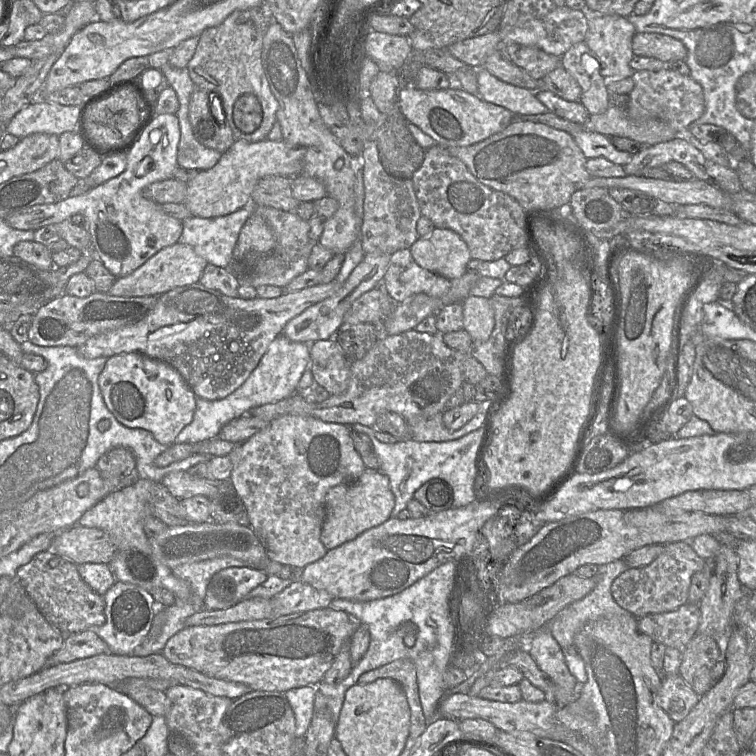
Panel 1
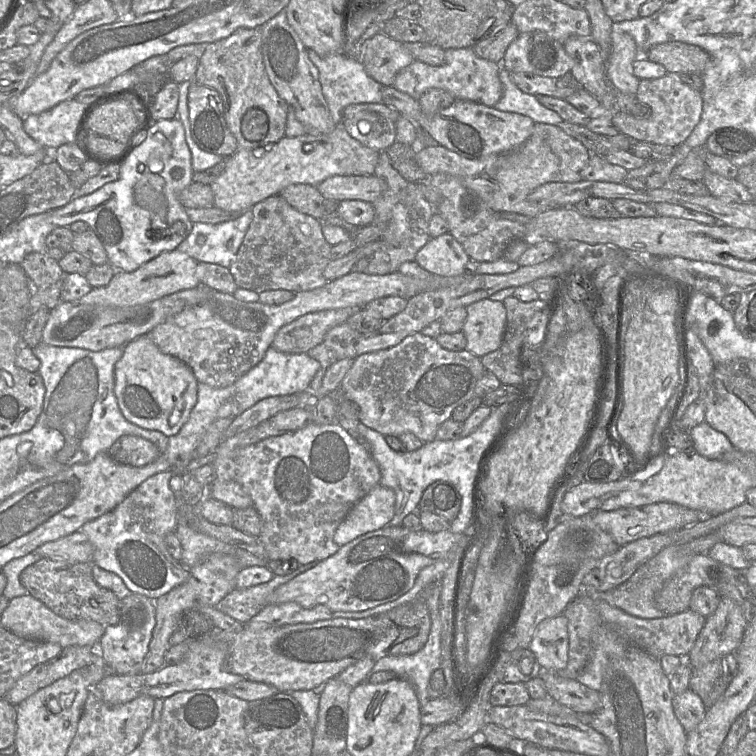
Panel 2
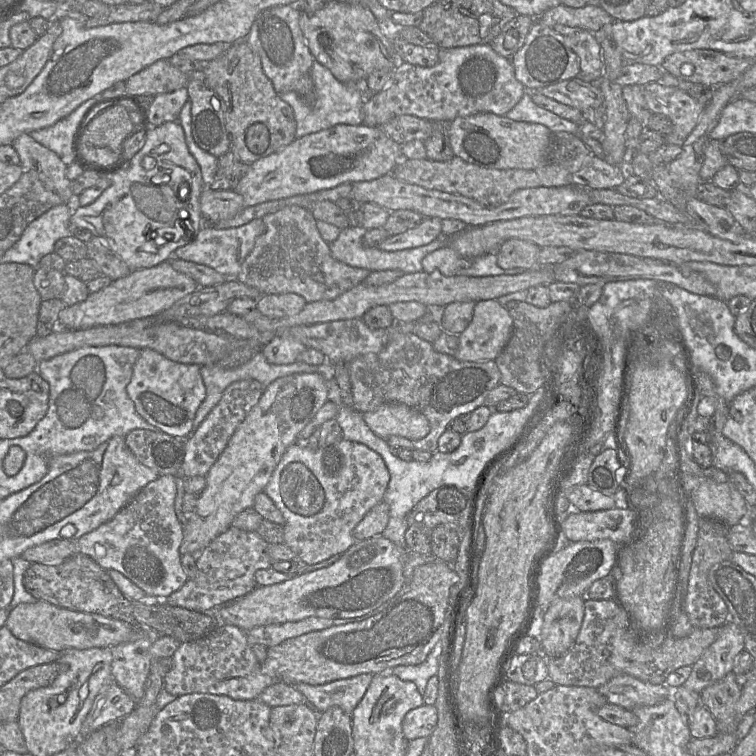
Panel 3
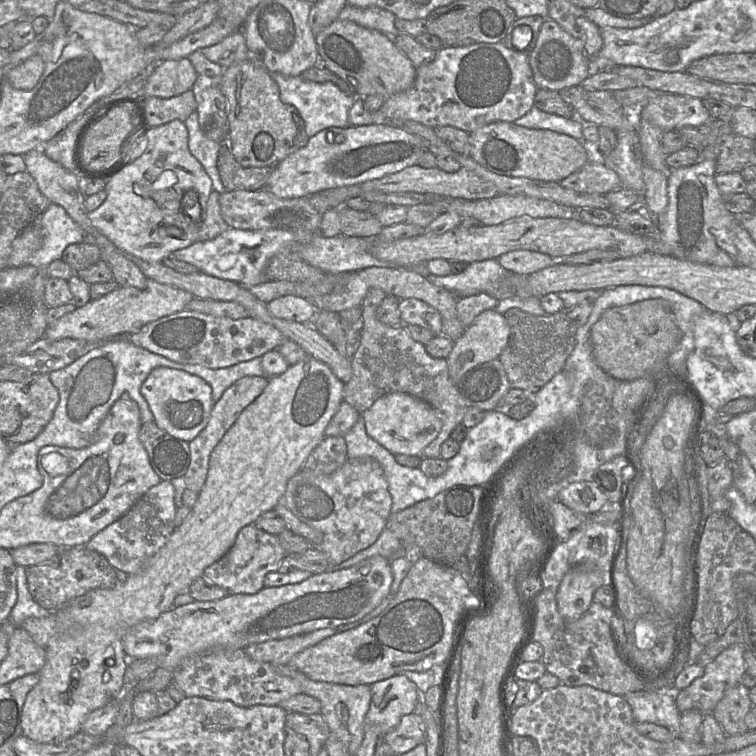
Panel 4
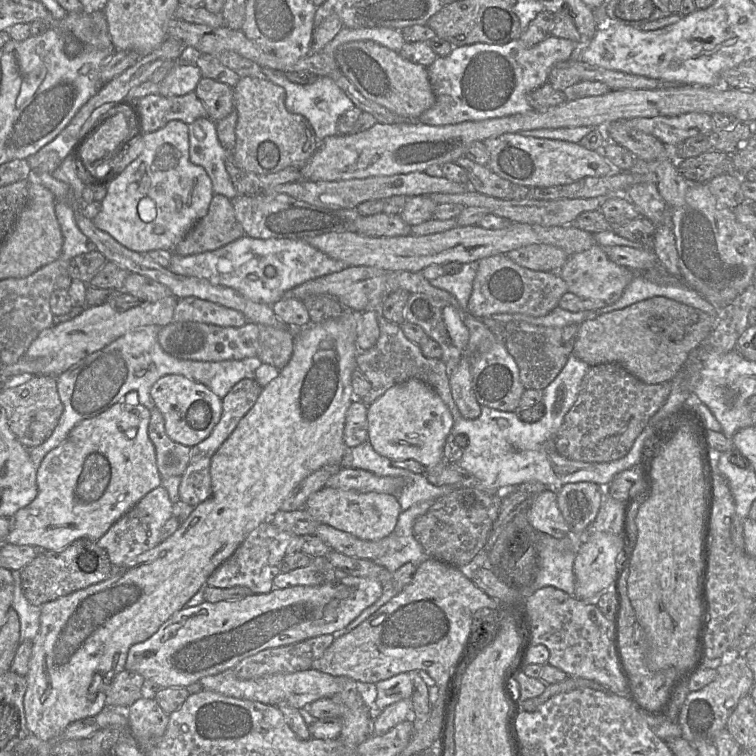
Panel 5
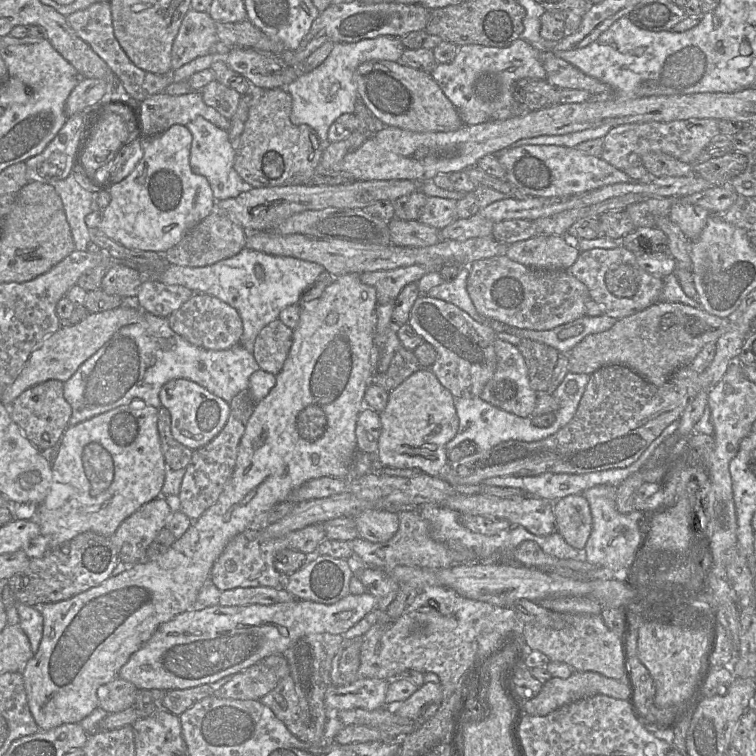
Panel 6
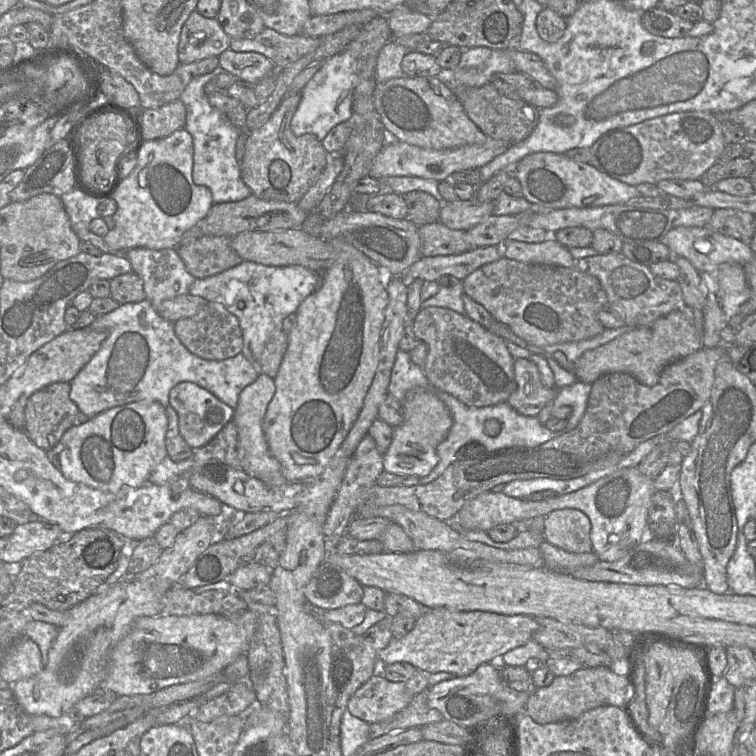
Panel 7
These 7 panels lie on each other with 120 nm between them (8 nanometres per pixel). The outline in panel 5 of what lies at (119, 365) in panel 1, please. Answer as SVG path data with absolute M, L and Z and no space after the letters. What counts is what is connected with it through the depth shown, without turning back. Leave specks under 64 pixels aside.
M168 374L159 378L151 387L150 395L164 417L166 434L191 448L206 439L221 419L222 399L204 384L183 375Z

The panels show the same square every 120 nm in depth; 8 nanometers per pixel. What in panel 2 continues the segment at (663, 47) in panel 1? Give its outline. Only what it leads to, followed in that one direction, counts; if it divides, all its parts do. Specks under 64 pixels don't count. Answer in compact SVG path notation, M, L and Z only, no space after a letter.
M679 41L653 45L646 58L665 67L670 73L696 73L701 75L710 61L702 48Z

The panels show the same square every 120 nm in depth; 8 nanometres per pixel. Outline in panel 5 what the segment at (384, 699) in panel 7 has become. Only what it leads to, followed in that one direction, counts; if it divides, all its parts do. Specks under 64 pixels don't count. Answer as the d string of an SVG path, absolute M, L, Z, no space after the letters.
M229 669L216 675L203 677L197 682L201 689L225 696L274 706L280 702L286 702L298 709L317 699L331 698L341 691L357 690L362 683L346 676L334 676L315 669L293 673L278 673L249 680L238 678L234 670Z

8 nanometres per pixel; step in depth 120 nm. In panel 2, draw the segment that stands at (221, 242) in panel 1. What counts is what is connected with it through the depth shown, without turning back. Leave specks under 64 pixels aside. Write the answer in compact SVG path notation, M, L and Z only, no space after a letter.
M251 209L234 220L218 224L193 223L191 232L177 246L197 262L229 268L253 220Z

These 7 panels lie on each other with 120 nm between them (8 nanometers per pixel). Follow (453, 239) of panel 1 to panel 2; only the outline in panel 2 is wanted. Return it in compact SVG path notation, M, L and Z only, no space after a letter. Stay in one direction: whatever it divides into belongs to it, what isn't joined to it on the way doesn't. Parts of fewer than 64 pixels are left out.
M449 232L430 238L415 256L415 261L423 269L446 277L463 274L469 259L461 244Z

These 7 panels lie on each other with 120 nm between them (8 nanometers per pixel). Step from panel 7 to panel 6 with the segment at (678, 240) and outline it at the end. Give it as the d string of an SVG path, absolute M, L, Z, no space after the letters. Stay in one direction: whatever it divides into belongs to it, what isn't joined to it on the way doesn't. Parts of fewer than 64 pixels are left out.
M676 201L671 207L669 217L689 241L694 241L701 234L709 215L704 208Z

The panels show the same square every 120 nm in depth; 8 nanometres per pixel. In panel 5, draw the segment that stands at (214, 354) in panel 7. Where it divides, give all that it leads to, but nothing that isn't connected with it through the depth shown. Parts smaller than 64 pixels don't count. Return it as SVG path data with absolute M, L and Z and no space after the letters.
M196 297L178 300L173 322L201 322L221 327L241 327L248 320L239 310Z

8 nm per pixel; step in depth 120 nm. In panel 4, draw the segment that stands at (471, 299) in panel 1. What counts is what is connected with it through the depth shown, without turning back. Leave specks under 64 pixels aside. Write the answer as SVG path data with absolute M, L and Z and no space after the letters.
M495 309L481 312L454 342L447 358L454 382L473 367L497 359L508 343L510 327L503 314Z

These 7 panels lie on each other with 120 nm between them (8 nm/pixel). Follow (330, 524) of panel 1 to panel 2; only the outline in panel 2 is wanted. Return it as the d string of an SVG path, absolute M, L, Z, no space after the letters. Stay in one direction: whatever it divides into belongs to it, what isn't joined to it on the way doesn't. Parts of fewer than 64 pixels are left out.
M381 484L375 486L349 511L334 534L340 547L357 537L388 526L394 516L395 492Z

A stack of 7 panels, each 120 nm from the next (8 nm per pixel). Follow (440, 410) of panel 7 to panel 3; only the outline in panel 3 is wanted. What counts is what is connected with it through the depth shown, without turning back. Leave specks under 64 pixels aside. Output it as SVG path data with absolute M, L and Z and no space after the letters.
M385 403L362 416L368 427L384 440L392 435L420 440L430 432L427 418L402 403Z

